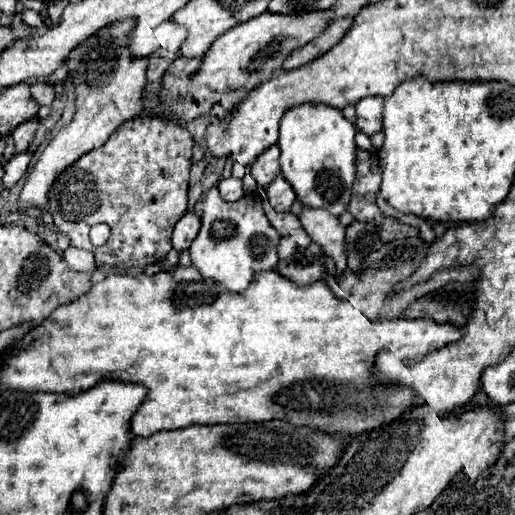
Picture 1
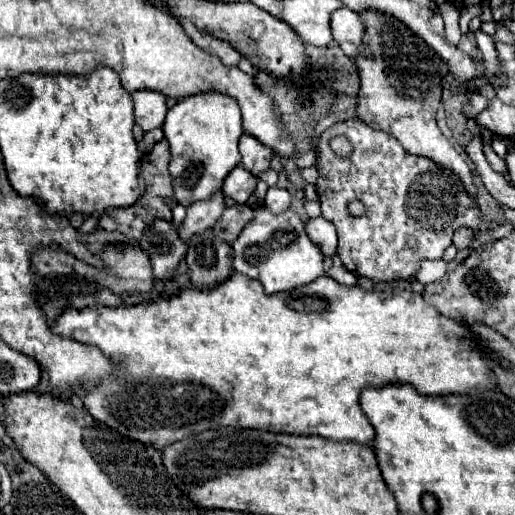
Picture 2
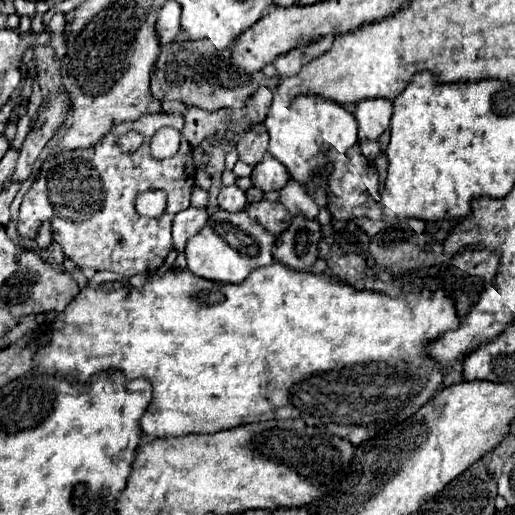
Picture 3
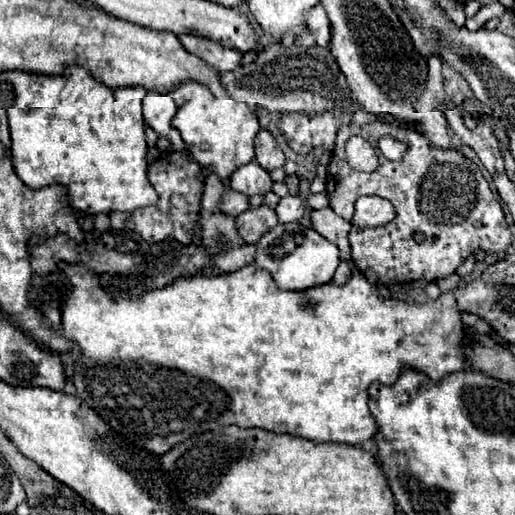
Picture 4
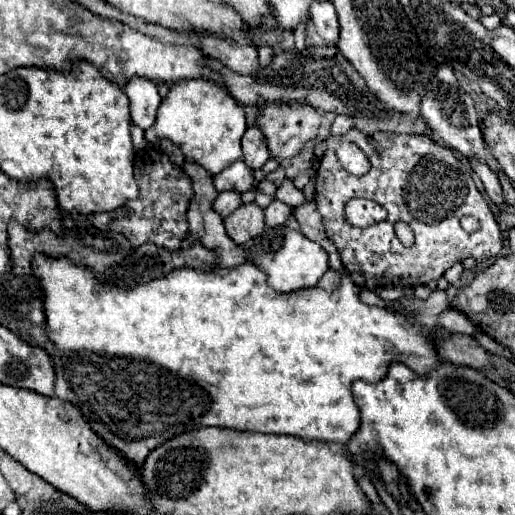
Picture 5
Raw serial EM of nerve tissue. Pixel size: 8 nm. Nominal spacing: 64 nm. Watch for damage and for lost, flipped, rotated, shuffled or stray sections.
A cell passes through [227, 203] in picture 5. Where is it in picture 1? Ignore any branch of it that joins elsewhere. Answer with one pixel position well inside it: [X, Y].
[324, 230]

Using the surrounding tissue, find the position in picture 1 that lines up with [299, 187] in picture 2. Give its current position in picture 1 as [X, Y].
[210, 179]

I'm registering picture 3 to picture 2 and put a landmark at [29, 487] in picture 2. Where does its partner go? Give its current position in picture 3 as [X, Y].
[479, 480]

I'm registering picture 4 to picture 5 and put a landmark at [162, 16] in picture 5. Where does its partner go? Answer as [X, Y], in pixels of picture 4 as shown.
[149, 16]

